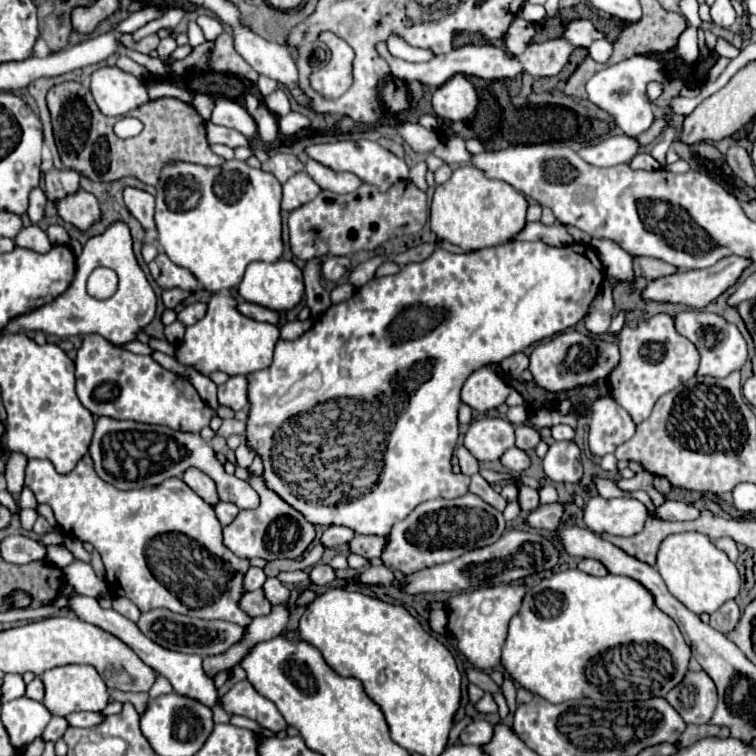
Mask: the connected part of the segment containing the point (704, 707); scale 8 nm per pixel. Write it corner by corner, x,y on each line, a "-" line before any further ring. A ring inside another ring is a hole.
689,672
687,680
665,698
685,720
685,724
707,724
717,708
713,680
705,672

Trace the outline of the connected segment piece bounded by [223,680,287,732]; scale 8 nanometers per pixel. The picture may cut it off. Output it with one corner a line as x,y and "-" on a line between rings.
247,680
237,682
229,690
229,696
223,698
223,708
229,714
247,716
271,732
279,732
279,730
287,728
287,722
275,708
275,704
271,700
267,700
265,696
261,696

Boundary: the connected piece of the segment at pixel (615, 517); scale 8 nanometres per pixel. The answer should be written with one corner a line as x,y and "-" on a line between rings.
591,496
583,512
583,522
589,530
613,536
633,536
643,530
643,524
649,518
647,508
633,498
605,500
601,496

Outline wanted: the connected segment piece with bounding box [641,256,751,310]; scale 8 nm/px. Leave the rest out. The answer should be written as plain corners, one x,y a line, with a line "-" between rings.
727,256
719,260
715,266
705,268
705,270
687,270
687,272
677,272
673,276
665,276
659,280
649,282
641,290
641,298
645,302
665,302
665,304
685,304
695,310
703,310
709,302
713,302
717,296
721,296
729,286
737,282
741,272
751,264
751,260
743,260
741,256

